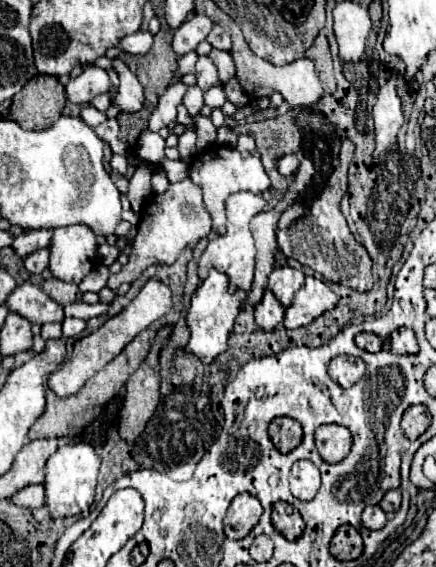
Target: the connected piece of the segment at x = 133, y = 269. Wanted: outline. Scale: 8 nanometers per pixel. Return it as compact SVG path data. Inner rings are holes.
M189 178L171 184L167 188L167 192L157 194L151 200L151 204L143 210L141 222L139 222L139 232L135 236L135 242L133 242L133 248L129 254L129 262L123 266L123 270L119 274L113 274L109 278L107 286L119 288L119 284L123 284L123 282L133 282L143 274L143 270L147 270L147 266L173 264L187 246L195 246L201 238L209 236L209 232L211 232L211 216L203 206L201 188L197 184L193 184Z

